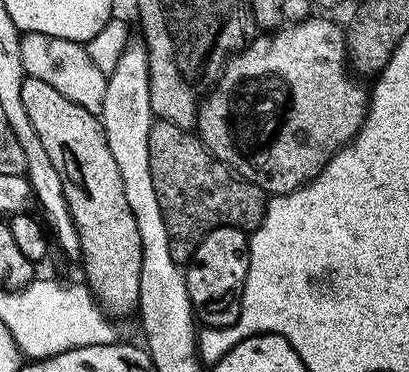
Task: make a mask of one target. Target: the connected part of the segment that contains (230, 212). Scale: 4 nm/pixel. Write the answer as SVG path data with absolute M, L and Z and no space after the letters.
M155 121L150 133L150 163L156 196L160 196L160 212L164 212L164 224L168 224L172 260L180 267L193 260L196 248L212 231L231 226L253 232L266 218L267 194L218 161L202 145L201 137L189 130L171 122Z

